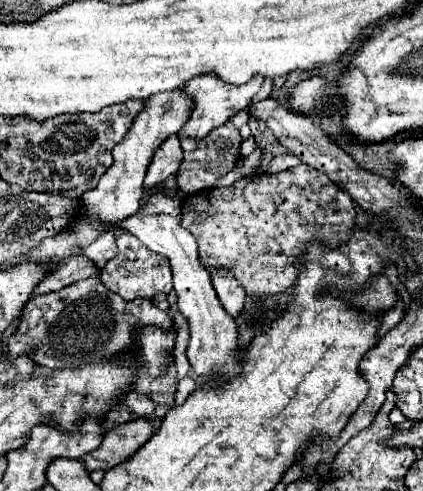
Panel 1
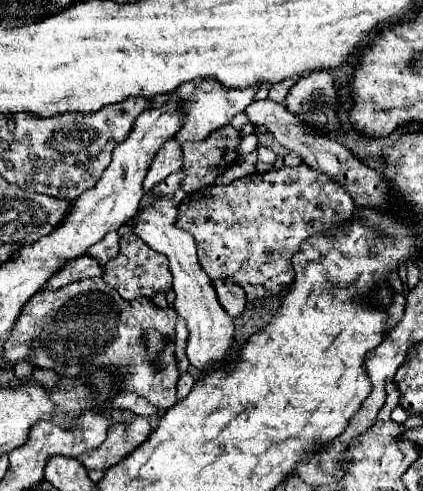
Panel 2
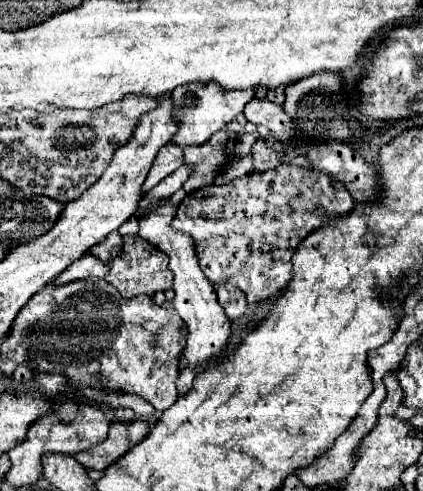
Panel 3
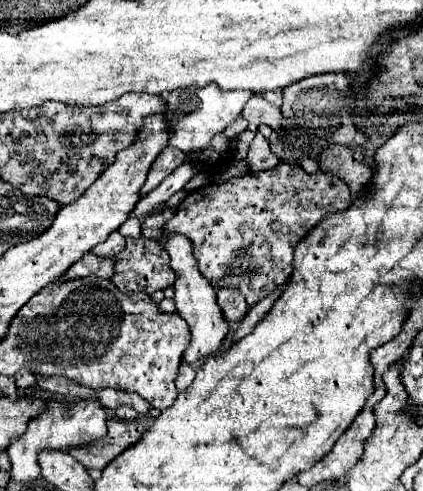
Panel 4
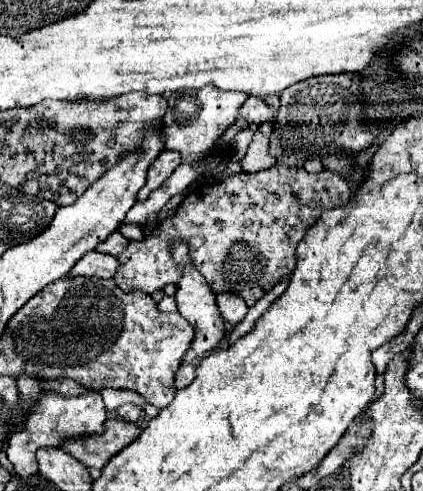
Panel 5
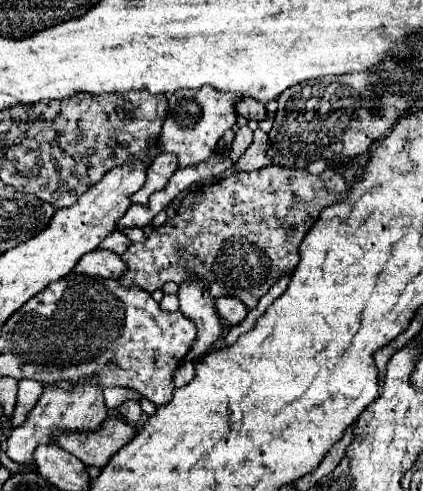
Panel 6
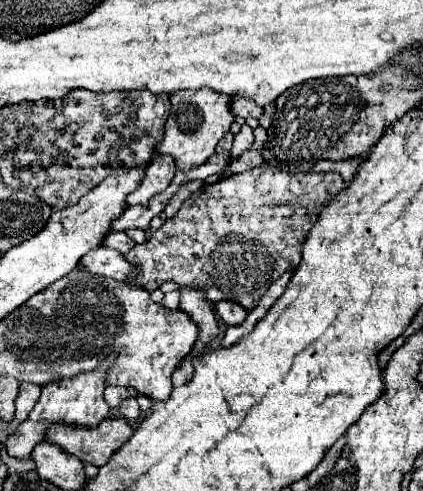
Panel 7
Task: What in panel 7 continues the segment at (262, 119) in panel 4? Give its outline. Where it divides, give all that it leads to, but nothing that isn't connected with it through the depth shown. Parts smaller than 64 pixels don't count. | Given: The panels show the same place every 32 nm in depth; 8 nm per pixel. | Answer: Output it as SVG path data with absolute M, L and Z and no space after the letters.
M234 98L232 100L232 114L238 118L260 118L264 114L264 108L258 106L254 100L246 100L246 98Z

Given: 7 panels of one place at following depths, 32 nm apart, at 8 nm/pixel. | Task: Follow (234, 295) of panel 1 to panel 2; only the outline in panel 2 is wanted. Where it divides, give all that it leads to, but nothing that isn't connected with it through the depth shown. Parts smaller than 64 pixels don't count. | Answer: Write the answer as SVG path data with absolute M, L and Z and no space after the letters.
M216 280L214 288L216 288L218 300L224 306L224 310L228 312L228 316L238 318L246 310L246 294L236 282L232 282L232 280Z

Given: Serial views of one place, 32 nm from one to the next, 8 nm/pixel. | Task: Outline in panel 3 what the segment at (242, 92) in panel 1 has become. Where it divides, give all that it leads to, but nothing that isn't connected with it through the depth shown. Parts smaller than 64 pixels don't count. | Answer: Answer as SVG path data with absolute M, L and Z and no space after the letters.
M216 82L204 84L184 84L176 88L176 92L170 94L172 104L174 104L174 116L178 120L178 132L172 138L174 144L186 146L186 144L202 144L206 142L214 132L220 128L226 128L242 110L244 106L254 98L256 88L248 90L224 90Z

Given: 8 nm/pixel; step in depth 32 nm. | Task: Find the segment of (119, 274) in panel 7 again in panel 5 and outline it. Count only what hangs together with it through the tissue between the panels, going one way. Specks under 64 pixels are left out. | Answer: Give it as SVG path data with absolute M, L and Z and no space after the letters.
M88 252L72 266L68 276L98 276L98 278L112 278L116 274L116 258L104 256L100 252Z

